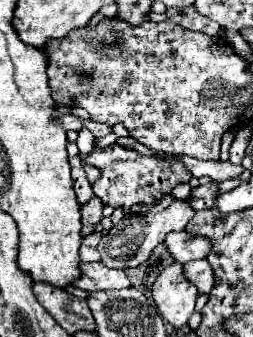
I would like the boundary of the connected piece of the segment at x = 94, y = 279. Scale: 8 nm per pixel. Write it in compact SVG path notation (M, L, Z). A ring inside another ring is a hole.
M90 262L90 264L82 264L82 276L78 282L74 282L74 286L88 290L88 292L96 292L96 290L120 290L120 288L130 288L130 280L124 274L124 270L114 270L114 268L106 268L102 262Z

